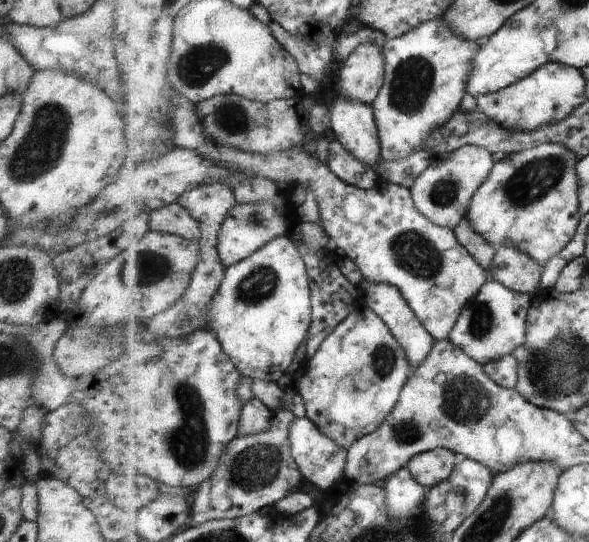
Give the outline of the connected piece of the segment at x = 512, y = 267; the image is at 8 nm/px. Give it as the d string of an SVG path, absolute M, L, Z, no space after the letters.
M514 247L496 250L495 264L490 270L490 277L503 282L510 290L538 295L537 291L542 288L545 268L537 259Z

